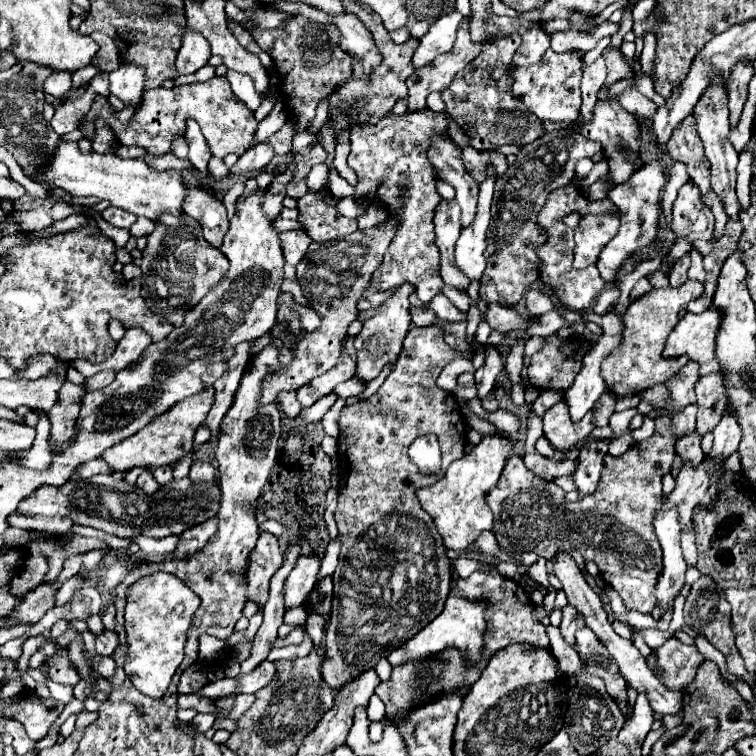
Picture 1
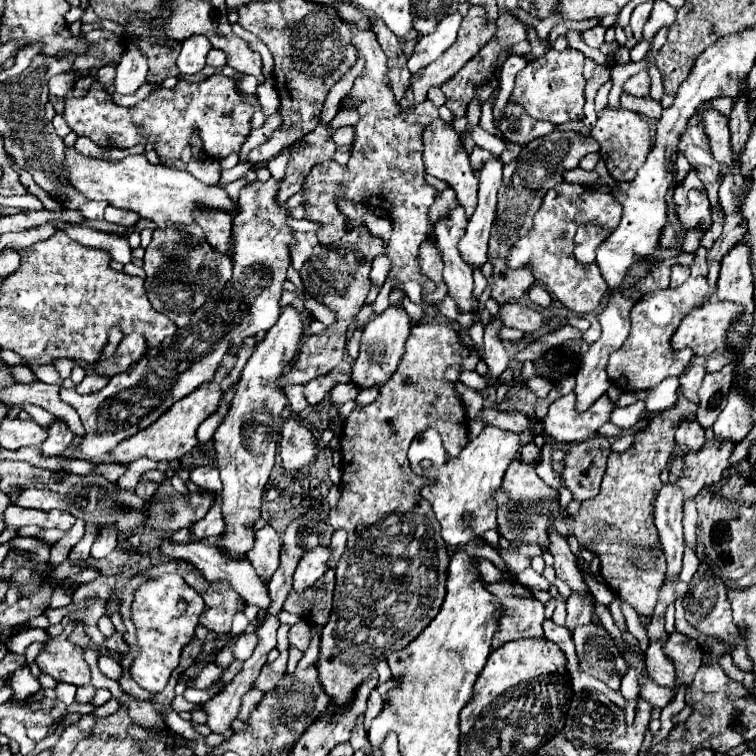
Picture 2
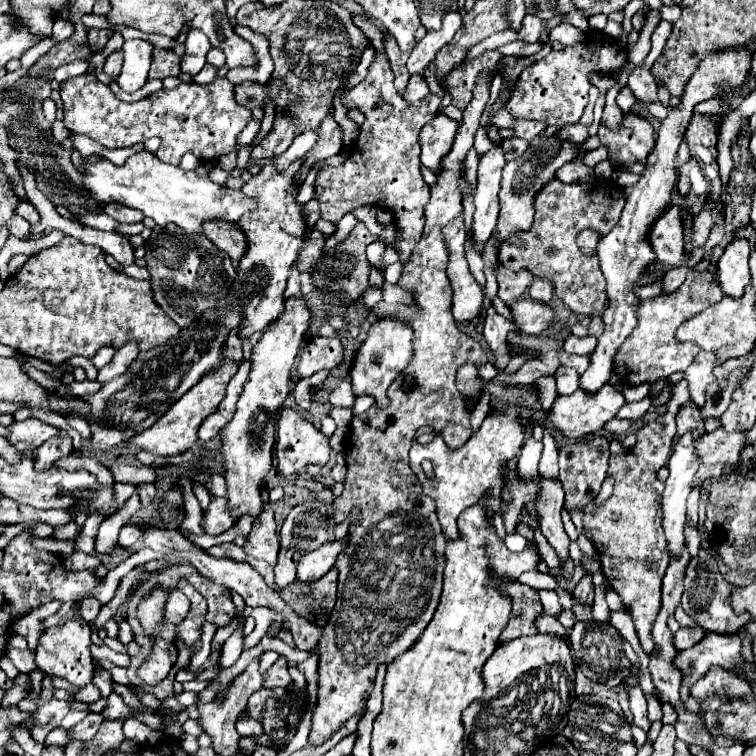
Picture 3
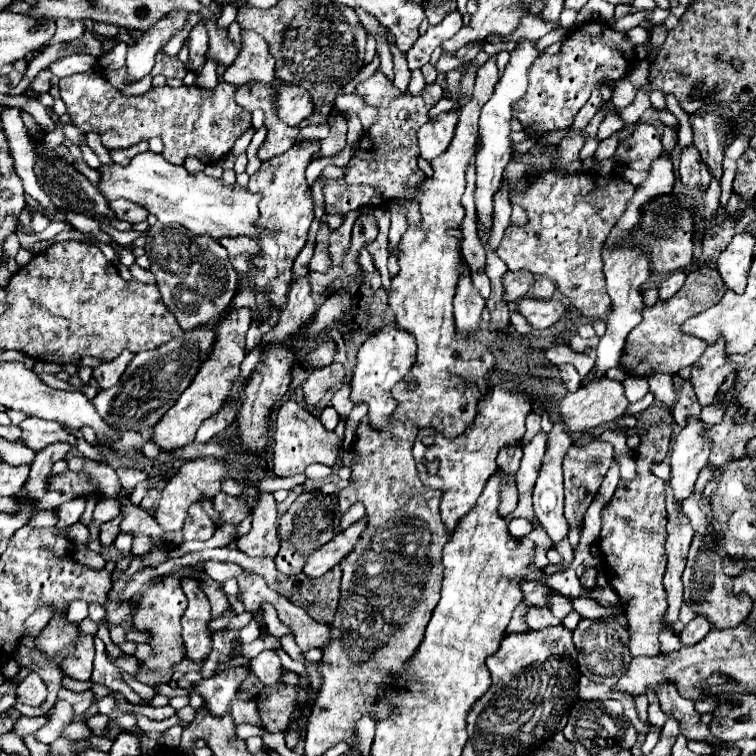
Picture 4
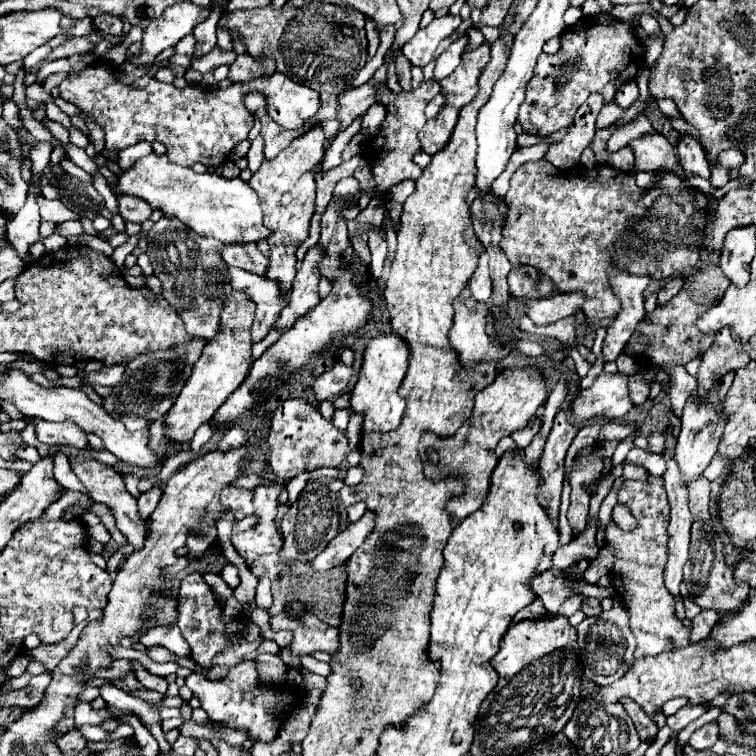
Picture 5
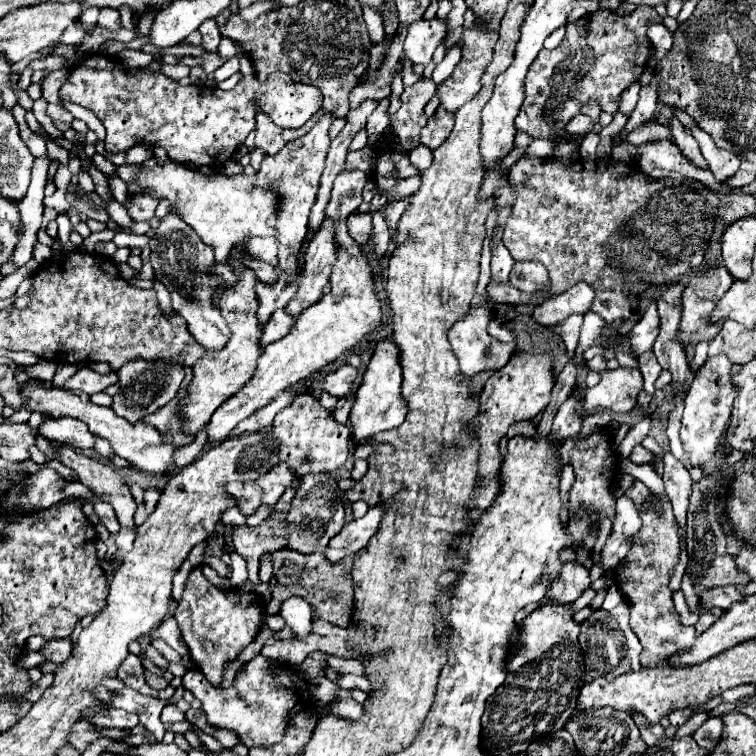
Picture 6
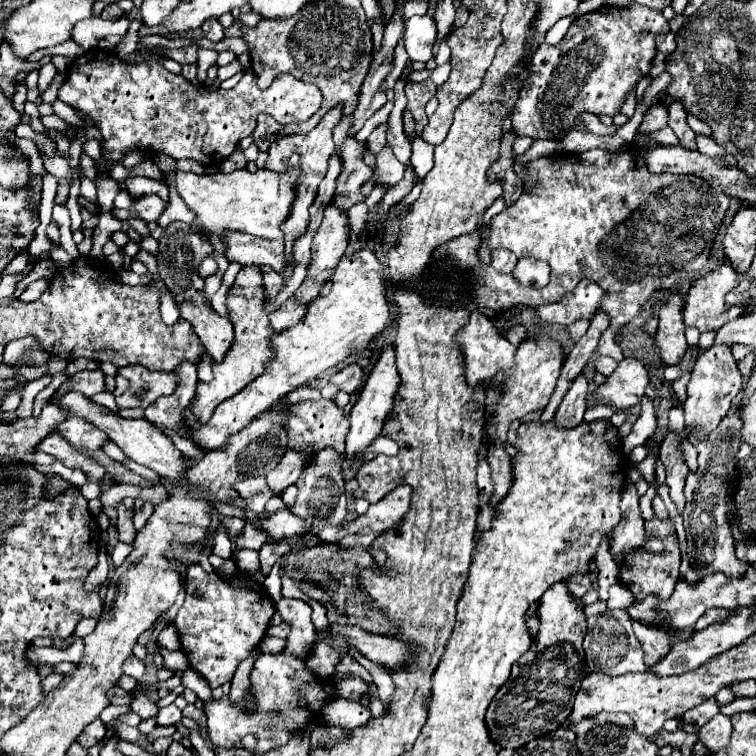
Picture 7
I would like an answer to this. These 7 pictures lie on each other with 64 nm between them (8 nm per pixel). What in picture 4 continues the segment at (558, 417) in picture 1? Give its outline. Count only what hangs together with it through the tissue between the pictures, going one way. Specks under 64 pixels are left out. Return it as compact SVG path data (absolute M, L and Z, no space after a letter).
M602 376L600 380L590 380L588 386L580 386L576 392L568 394L560 402L560 414L562 414L562 420L568 424L570 432L586 432L586 430L596 428L600 424L622 418L626 414L628 404L630 402L624 396L624 384L618 380L610 380L610 378Z

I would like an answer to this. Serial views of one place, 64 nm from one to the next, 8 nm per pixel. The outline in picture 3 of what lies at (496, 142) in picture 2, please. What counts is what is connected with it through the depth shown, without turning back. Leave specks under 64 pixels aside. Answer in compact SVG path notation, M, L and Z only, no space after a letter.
M482 127L476 133L476 144L474 147L478 153L485 153L494 146L494 143L488 138L486 130Z

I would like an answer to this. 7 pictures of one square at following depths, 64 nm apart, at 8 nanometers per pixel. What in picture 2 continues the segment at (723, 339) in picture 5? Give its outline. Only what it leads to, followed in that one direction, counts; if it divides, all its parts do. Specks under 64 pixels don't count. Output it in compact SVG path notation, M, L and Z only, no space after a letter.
M694 356L690 366L684 370L684 374L680 374L680 386L682 386L682 392L688 400L692 400L694 404L700 402L698 398L698 390L700 390L700 384L704 382L704 376L706 376L706 368L704 368L706 360L704 356Z

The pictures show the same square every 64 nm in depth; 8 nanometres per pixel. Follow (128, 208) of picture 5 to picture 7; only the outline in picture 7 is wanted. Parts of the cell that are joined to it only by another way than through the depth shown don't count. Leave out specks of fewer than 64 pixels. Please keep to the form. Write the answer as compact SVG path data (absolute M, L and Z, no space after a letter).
M150 194L150 196L144 196L138 200L136 204L136 212L138 216L144 220L144 222L154 222L160 218L160 214L164 212L164 200L160 200L160 196L156 194Z

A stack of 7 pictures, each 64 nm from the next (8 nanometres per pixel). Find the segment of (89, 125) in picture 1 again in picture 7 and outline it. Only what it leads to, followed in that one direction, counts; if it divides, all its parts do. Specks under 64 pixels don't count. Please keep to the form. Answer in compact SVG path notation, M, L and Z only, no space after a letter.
M92 48L76 58L66 76L62 88L58 90L58 98L68 98L68 104L74 104L82 118L96 122L102 130L102 160L106 164L122 164L124 156L130 150L166 150L166 156L174 160L194 158L204 166L220 164L222 158L230 156L236 144L250 136L256 128L256 116L266 112L274 116L282 126L292 122L308 120L322 104L322 92L316 84L302 82L292 74L280 74L268 90L260 90L256 86L254 72L244 72L242 80L234 90L208 90L206 86L194 86L184 76L168 72L160 62L124 62L116 58L112 52Z

